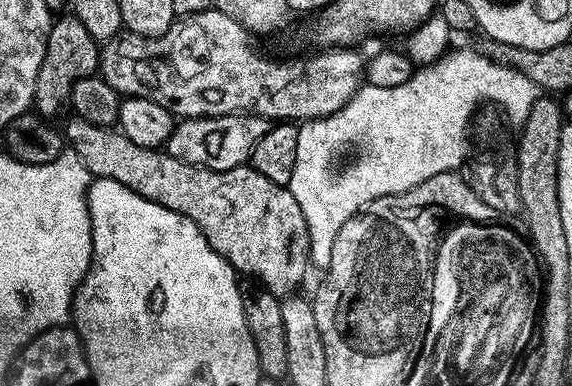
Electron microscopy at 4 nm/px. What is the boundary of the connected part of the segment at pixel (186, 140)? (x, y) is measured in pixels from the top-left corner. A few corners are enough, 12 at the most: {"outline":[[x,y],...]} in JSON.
{"outline":[[238,113],[185,119],[169,154],[199,167],[242,166],[270,120]]}

